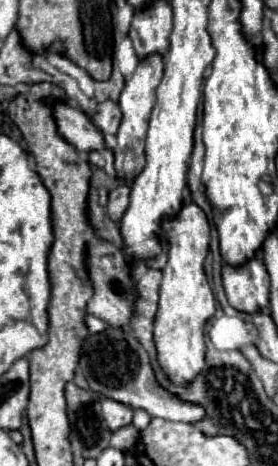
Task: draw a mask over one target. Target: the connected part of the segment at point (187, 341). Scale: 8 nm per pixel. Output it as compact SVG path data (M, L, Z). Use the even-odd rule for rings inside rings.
M187 203L177 217L163 221L163 231L167 233L171 247L159 287L153 343L157 347L157 361L165 377L173 385L189 387L189 383L205 367L203 327L215 313L215 295L203 271L203 261L209 251L209 223L205 213L195 203Z

